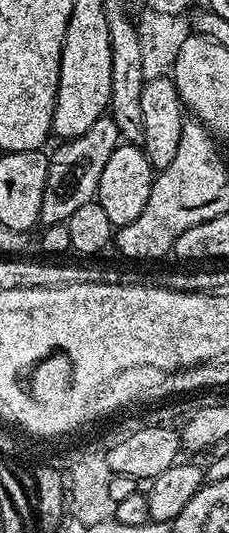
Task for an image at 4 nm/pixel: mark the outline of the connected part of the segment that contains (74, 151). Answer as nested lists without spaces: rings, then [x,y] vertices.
[[[103,116],[83,132],[83,136],[62,141],[57,151],[49,154],[47,168],[47,184],[43,188],[43,204],[41,205],[42,227],[59,226],[69,221],[71,215],[83,204],[94,201],[99,188],[99,176],[103,176],[103,168],[107,168],[107,160],[111,160],[111,152],[121,142],[119,128],[115,128],[115,120],[111,116]]]

